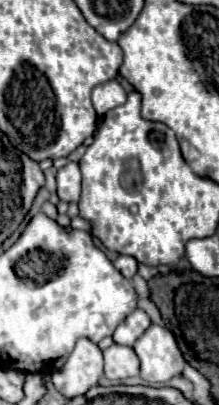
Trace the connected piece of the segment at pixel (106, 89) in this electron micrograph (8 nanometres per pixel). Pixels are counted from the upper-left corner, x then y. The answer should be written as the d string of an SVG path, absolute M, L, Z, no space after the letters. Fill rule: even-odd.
M118 81L102 83L102 85L94 87L94 91L92 91L92 103L94 103L98 117L102 117L106 111L122 105L124 101L126 101L126 91L122 89L122 85Z

